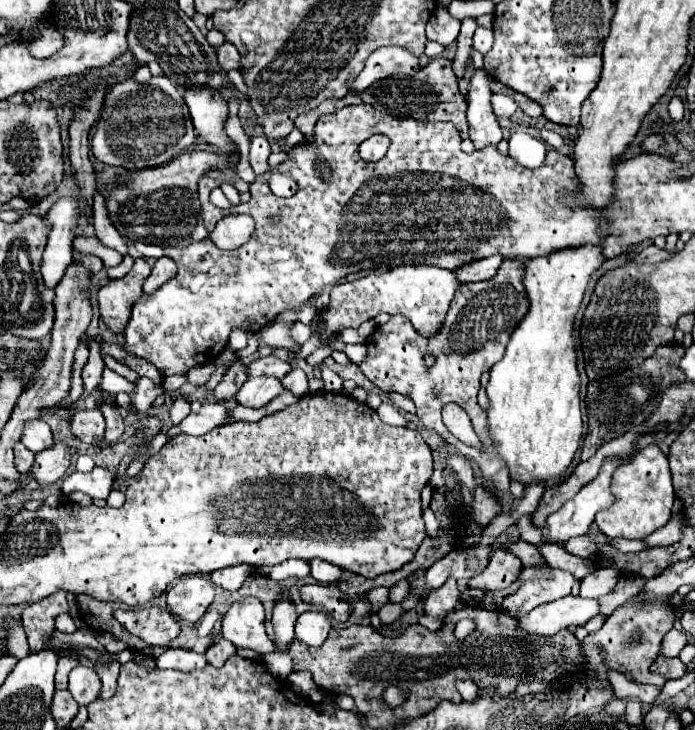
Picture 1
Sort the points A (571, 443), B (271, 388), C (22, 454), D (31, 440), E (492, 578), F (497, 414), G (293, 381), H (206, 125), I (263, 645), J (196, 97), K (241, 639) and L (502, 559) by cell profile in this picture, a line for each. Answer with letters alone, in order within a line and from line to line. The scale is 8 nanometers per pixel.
A F
B
C
D
E L
G
H J
I K

